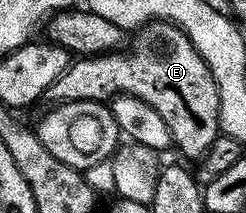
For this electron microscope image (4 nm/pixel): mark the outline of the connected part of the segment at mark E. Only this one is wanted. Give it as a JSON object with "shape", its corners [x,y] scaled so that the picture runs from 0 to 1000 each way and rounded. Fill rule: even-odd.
{"shape":[[[622,89],[614,108],[585,108],[533,150],[500,230],[439,244],[435,258],[362,258],[280,291],[276,319],[199,399],[191,460],[211,460],[215,488],[297,484],[301,474],[439,474],[484,446],[541,446],[569,460],[646,549],[671,568],[699,634],[711,704],[768,728],[785,756],[809,751],[833,714],[858,700],[882,638],[898,629],[886,568],[886,399],[870,399],[870,362],[821,286],[821,268],[789,230],[772,174],[732,127],[679,108],[671,89]]]}

